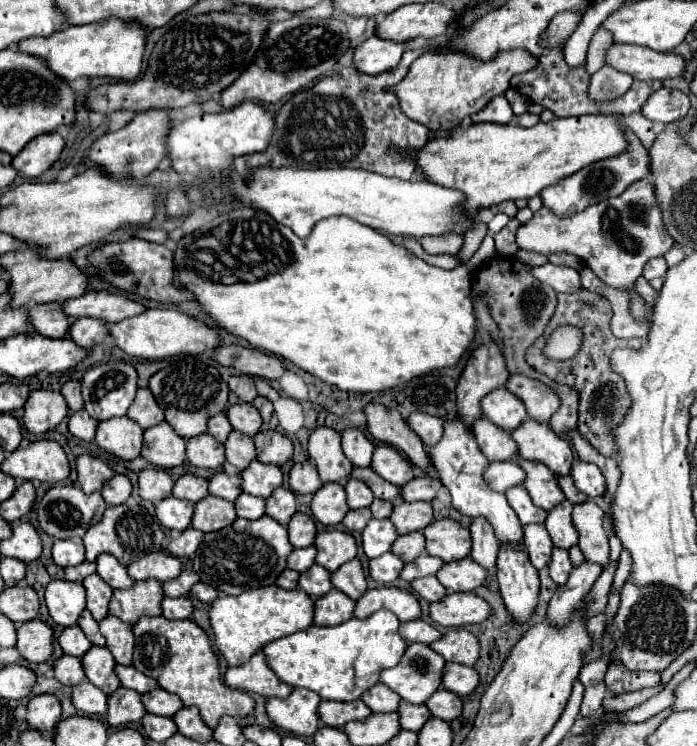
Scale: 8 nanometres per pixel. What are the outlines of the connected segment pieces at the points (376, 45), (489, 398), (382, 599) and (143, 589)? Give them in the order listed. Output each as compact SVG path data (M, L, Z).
M372 36L352 50L354 52L352 66L358 72L374 76L394 68L400 62L404 50L406 50L406 44L394 44L392 40L382 40L378 36Z
M506 388L488 392L482 398L482 414L506 432L512 432L528 418L524 404L512 392L506 392Z
M376 588L376 590L368 590L358 602L356 602L356 610L354 616L364 620L370 614L378 612L378 610L390 610L398 616L400 622L410 622L410 620L418 620L422 614L420 602L414 594L410 594L408 590L400 590L400 588Z
M158 580L136 582L128 590L114 590L110 600L110 614L134 626L142 616L160 616L162 598L164 592Z

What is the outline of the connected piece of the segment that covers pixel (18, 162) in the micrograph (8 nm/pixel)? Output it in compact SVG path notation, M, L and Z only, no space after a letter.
M58 132L42 134L30 140L30 144L26 144L26 148L12 158L12 166L26 178L40 176L58 160L62 148L64 148L64 138Z

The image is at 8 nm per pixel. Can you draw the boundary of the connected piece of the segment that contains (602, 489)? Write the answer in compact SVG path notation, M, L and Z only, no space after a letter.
M578 462L572 468L572 478L574 478L576 488L582 494L586 494L588 498L596 498L596 496L606 494L606 478L598 470L598 466L594 466L590 462Z

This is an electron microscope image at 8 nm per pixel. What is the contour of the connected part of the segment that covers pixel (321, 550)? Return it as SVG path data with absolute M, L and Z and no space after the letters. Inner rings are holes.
M340 530L322 532L316 536L314 546L318 550L316 564L324 566L330 572L336 572L344 562L356 558L356 540L348 532L340 532Z

